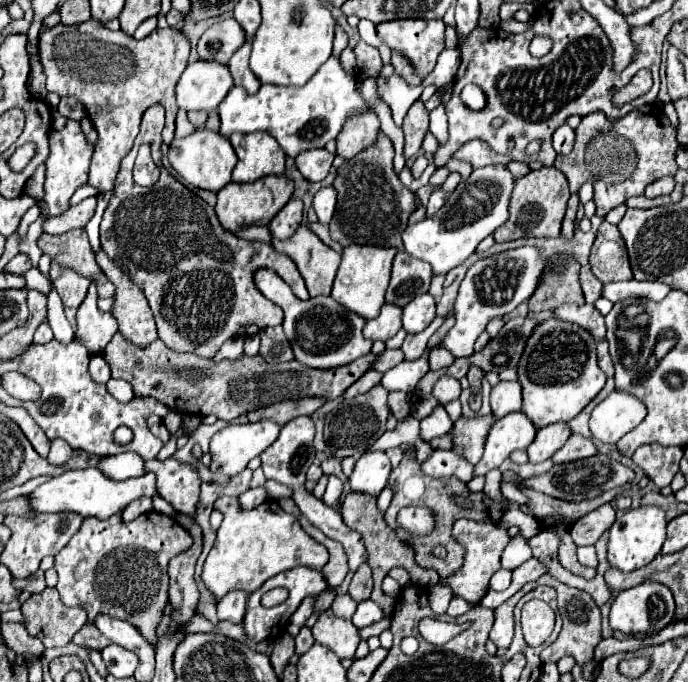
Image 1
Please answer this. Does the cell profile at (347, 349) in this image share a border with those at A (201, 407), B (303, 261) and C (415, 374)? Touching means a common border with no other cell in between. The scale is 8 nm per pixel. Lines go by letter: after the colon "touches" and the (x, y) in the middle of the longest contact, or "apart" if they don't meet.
A: touches (331, 367)
B: touches (320, 295)
C: apart

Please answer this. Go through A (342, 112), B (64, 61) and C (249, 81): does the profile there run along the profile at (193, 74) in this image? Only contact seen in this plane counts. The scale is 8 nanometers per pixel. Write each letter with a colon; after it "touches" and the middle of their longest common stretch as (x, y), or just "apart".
A: touches (224, 96)
B: touches (175, 87)
C: touches (230, 74)

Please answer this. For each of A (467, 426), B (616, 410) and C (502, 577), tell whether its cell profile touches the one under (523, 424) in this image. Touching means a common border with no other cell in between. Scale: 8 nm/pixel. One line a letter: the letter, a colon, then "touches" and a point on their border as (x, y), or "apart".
A: touches (484, 444)
B: apart
C: apart

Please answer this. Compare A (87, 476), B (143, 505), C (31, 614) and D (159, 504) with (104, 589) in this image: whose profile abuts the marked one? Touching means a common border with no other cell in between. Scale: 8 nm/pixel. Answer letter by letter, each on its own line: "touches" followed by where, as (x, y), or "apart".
A: touches (100, 518)
B: touches (134, 518)
C: touches (72, 606)
D: touches (163, 514)

